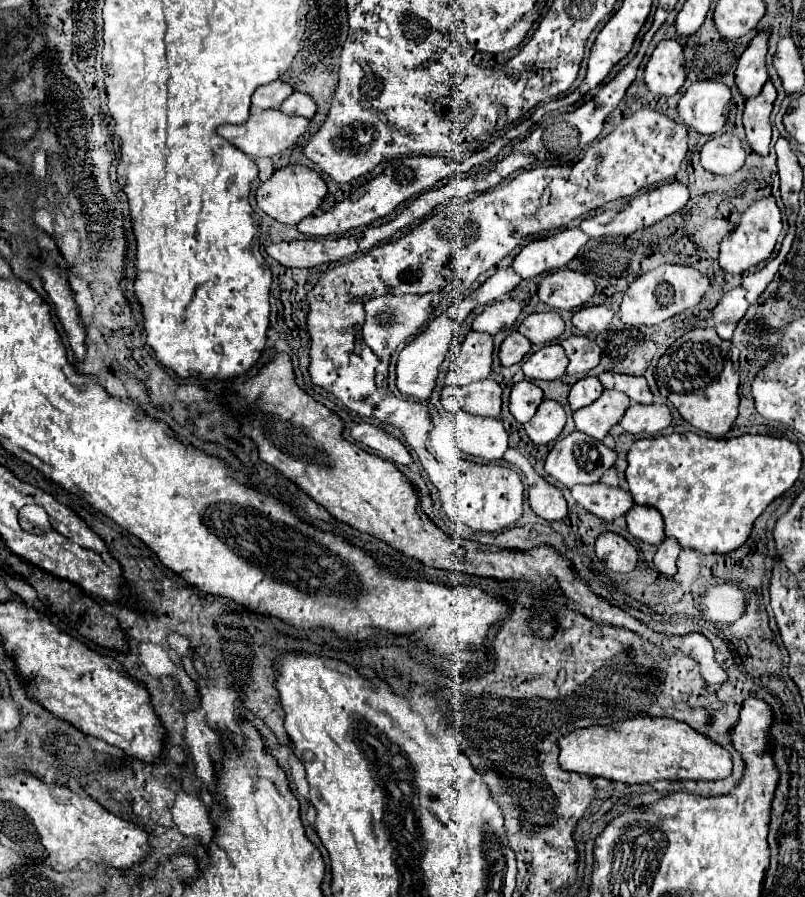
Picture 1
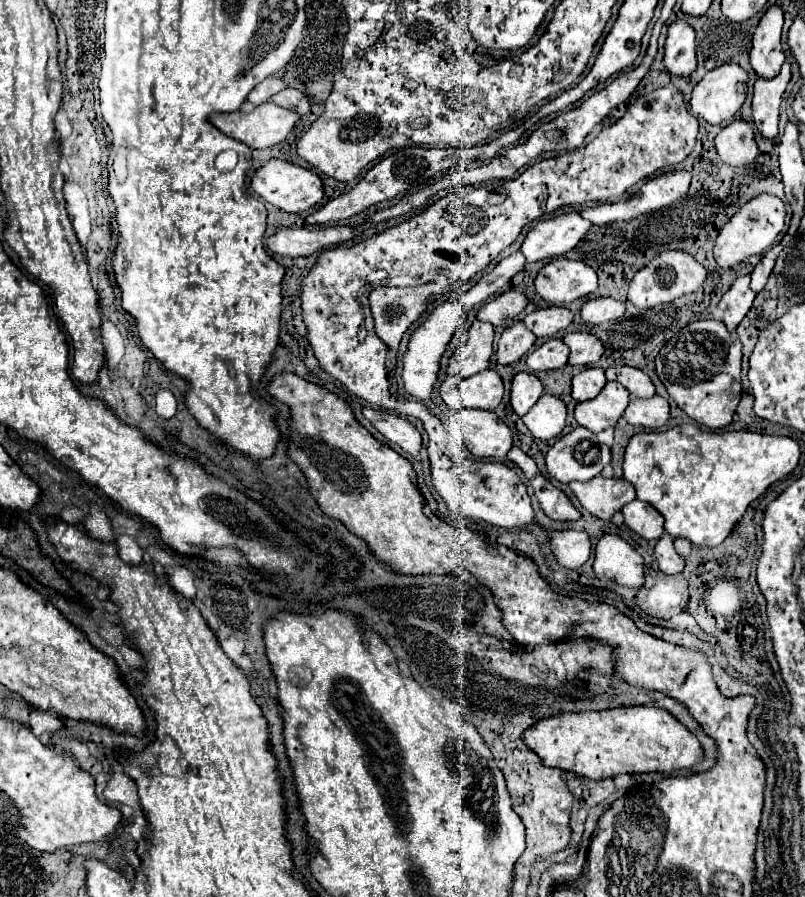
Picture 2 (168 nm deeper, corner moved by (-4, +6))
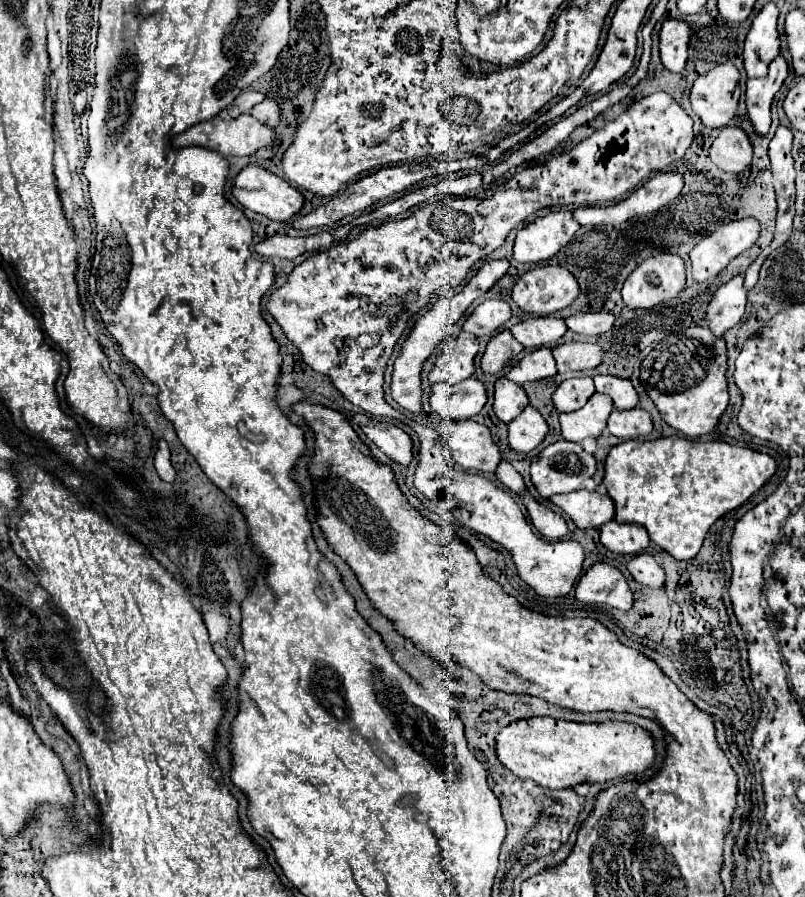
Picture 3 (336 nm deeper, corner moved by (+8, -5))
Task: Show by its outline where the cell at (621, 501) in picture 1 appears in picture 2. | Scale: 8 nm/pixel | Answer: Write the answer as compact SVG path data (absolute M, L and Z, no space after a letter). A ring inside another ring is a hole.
M596 476L586 482L570 482L568 484L578 502L596 518L610 520L614 512L618 512L624 504L636 498L632 484L624 478L602 478Z

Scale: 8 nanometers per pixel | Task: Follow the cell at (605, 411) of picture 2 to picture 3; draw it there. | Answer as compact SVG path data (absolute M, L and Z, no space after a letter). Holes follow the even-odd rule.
M594 393L582 409L574 413L560 413L562 437L574 443L582 443L586 437L600 437L606 429L612 407L614 401L608 395Z

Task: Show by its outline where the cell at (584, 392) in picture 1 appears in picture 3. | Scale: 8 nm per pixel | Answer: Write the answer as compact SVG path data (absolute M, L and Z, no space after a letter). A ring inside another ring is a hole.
M572 377L558 385L554 393L554 405L560 413L570 413L586 405L586 401L594 395L592 377Z

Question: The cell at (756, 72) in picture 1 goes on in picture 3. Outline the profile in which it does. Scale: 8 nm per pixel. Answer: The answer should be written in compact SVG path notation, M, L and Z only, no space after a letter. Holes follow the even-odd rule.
M768 3L754 17L752 27L744 41L744 69L748 77L764 77L768 75L768 65L780 53L778 41L778 7Z

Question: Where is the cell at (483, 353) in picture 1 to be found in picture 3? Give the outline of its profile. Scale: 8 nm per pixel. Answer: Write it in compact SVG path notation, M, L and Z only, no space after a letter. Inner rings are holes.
M462 331L456 341L452 341L442 355L436 359L430 371L430 383L450 383L456 385L474 373L474 357L478 353L478 337Z

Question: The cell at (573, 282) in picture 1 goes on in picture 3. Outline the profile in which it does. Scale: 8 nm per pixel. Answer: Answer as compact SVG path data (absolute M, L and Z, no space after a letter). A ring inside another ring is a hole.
M544 265L524 273L514 289L514 303L532 315L550 315L572 305L580 295L576 277L558 265Z

